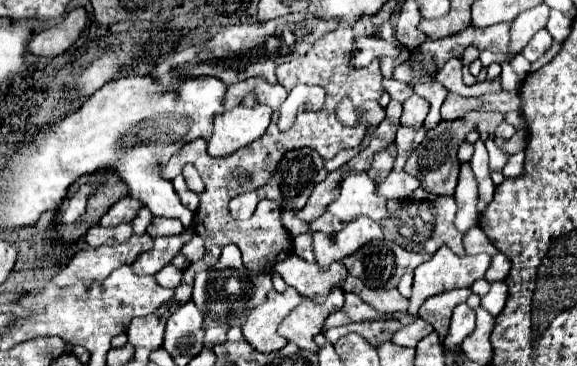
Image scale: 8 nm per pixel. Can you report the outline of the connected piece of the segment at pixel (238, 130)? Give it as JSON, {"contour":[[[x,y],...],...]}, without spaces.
{"contour":[[[258,104],[256,108],[236,106],[230,112],[214,118],[214,134],[208,140],[208,154],[222,158],[252,144],[260,138],[270,124],[272,110]]]}

